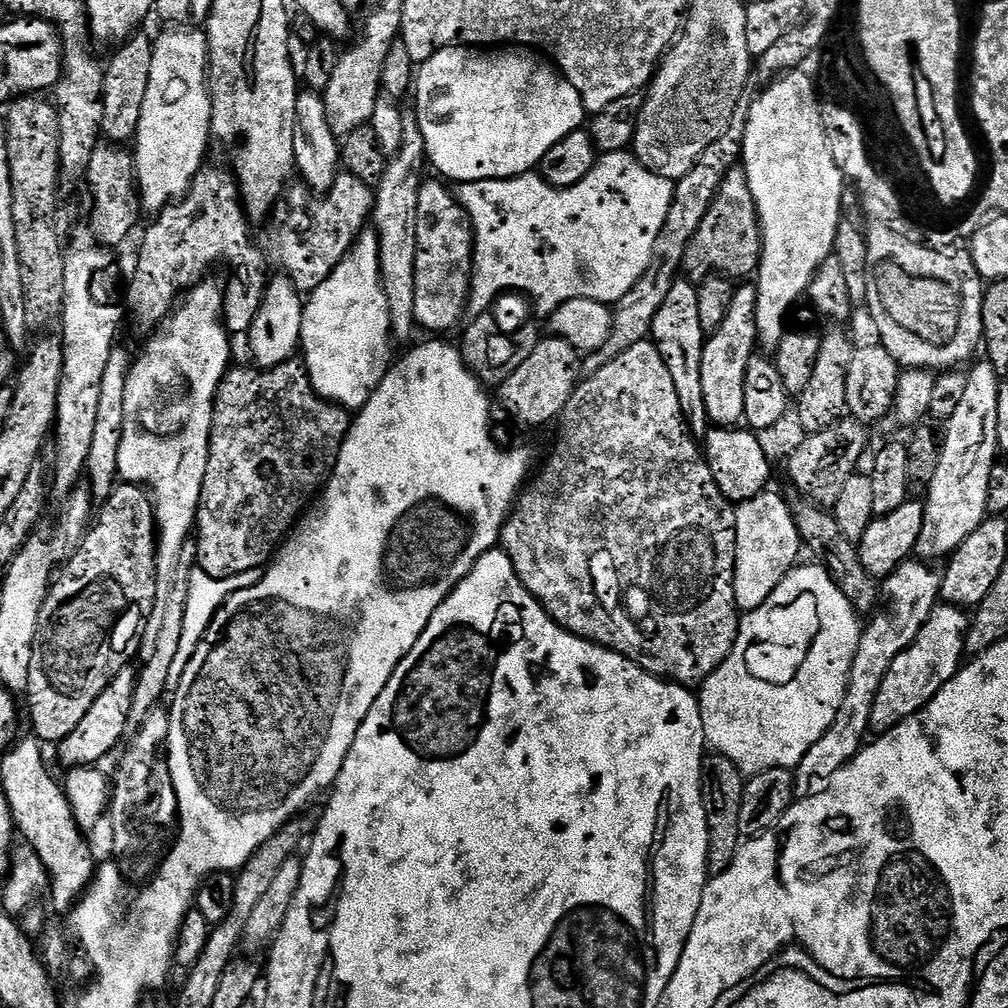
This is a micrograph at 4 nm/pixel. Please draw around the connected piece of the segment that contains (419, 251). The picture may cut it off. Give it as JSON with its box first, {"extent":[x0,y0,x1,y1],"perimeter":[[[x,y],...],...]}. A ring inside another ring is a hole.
{"extent":[414,179,472,334],"perimeter":[[[425,179],[418,194],[416,219],[416,257],[414,258],[414,318],[428,334],[444,334],[468,312],[468,295],[472,289],[472,219],[460,204],[457,193],[439,179]]]}

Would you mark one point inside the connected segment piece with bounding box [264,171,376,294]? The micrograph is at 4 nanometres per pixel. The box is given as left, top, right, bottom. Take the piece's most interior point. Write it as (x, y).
(318, 230)

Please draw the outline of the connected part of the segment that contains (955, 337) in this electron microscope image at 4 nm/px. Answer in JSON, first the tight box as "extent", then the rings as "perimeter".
{"extent":[867,252,986,372],"perimeter":[[[969,252],[964,256],[964,280],[952,276],[956,288],[908,280],[904,268],[867,268],[867,311],[880,343],[903,369],[924,368],[931,372],[961,367],[979,349],[984,335],[986,286]]]}

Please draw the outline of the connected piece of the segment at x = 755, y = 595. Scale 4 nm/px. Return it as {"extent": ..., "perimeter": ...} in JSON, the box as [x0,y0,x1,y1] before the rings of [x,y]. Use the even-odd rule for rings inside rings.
{"extent":[734,490,802,613],"perimeter":[[[773,490],[759,492],[754,498],[744,501],[736,508],[736,569],[734,570],[734,598],[737,609],[741,613],[752,612],[774,594],[774,590],[786,578],[786,574],[797,567],[801,559],[802,541],[798,534],[798,526],[792,517],[792,510],[789,501],[783,500]]]}

